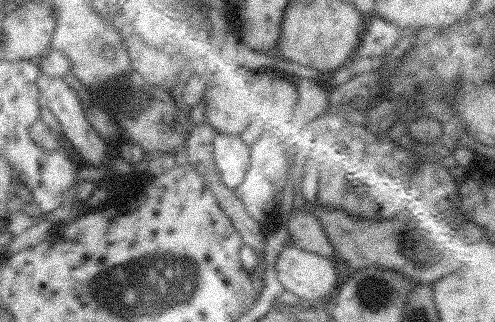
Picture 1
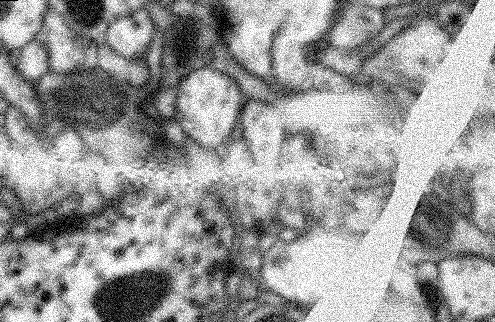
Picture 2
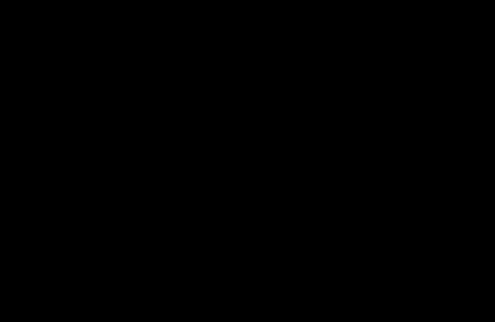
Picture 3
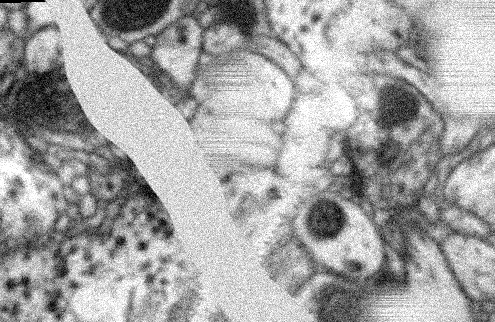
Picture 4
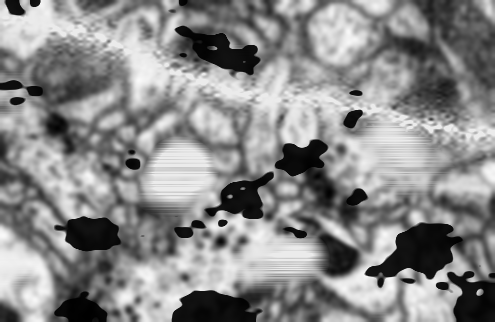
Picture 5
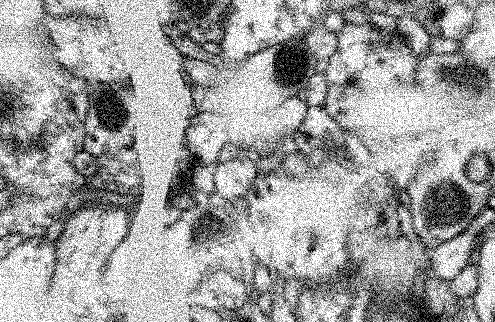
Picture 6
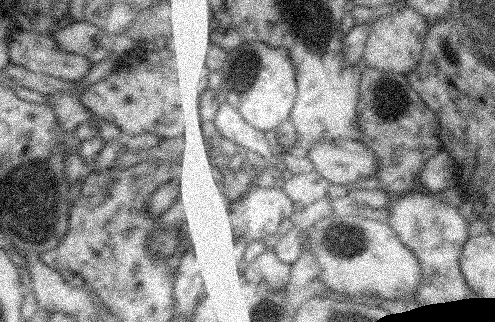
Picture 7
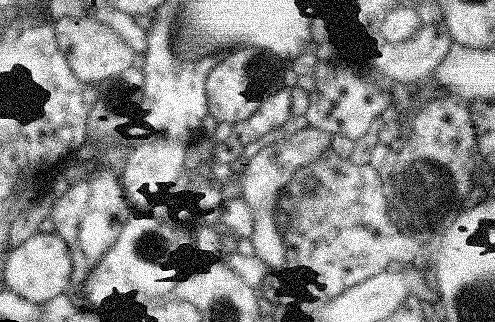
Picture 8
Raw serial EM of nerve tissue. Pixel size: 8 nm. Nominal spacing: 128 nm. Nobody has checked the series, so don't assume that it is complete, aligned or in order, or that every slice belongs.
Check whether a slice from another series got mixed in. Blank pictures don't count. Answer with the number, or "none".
none

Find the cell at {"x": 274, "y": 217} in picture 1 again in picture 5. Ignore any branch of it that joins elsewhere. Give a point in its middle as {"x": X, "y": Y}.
{"x": 262, "y": 155}

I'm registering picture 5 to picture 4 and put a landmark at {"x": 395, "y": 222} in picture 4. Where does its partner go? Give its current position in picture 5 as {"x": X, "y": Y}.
{"x": 373, "y": 234}

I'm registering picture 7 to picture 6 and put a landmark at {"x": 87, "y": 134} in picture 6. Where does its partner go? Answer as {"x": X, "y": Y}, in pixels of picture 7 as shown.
{"x": 432, "y": 124}

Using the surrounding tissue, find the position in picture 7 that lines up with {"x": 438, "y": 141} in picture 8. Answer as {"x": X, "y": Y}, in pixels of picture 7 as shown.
{"x": 33, "y": 137}

